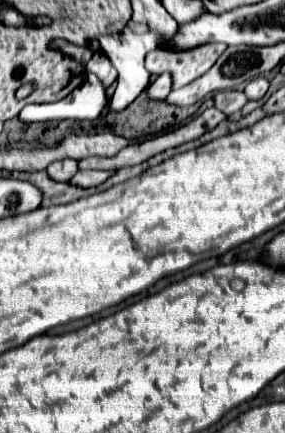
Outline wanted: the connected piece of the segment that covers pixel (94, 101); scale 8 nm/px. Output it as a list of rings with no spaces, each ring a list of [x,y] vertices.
[[[86,73],[84,84],[62,100],[28,104],[20,112],[22,122],[48,122],[48,120],[96,120],[108,104],[106,88],[102,80],[92,73]]]

